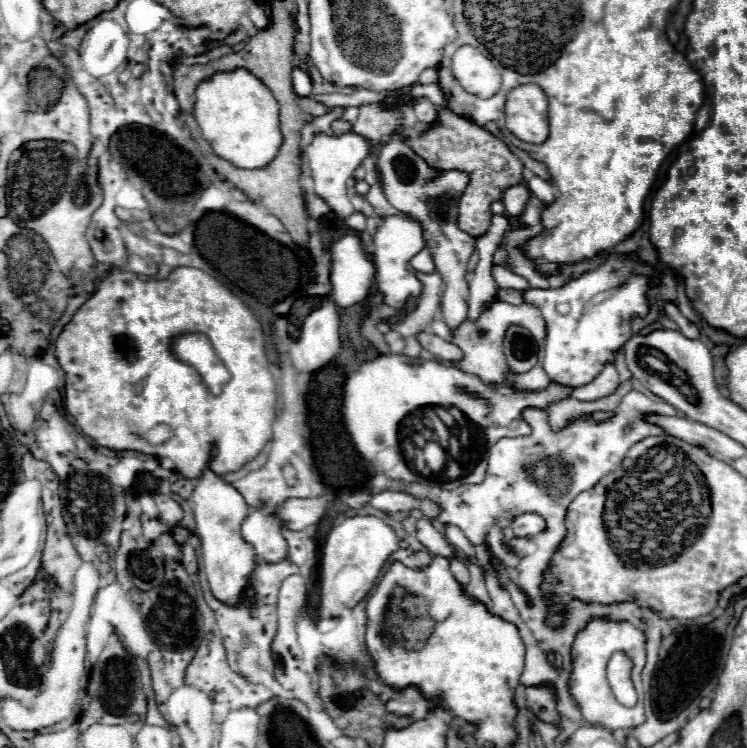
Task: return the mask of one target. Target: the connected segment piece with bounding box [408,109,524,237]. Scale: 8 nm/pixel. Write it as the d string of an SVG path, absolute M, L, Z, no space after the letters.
M448 109L440 111L438 123L428 133L410 139L408 145L436 171L464 171L470 175L470 185L464 189L458 201L458 227L472 237L480 237L488 231L492 219L492 211L488 207L494 201L500 201L508 187L522 183L522 161L498 137L490 135L472 121L458 119Z

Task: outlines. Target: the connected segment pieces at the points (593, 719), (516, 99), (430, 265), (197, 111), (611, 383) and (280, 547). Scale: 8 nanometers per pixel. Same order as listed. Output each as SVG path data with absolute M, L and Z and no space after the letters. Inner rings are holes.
M590 619L586 627L576 635L572 645L572 675L568 679L568 691L574 697L578 709L582 711L584 721L604 725L612 731L616 729L634 729L646 721L642 697L640 703L634 709L628 709L620 703L616 703L616 697L612 695L612 689L606 681L606 665L612 653L624 651L634 661L634 677L638 677L646 665L646 635L634 627L628 621L612 621L612 619Z
M536 83L514 87L506 99L506 129L526 143L548 139L548 99Z
M428 248L422 249L416 257L410 261L410 265L420 271L420 273L430 273L434 271L434 259L432 259L431 253Z
M244 69L218 71L216 75L204 79L196 87L194 117L214 153L242 169L266 167L278 155L282 145L278 103L268 87Z
M608 363L604 367L604 371L592 381L588 383L584 389L586 391L574 391L572 397L578 399L578 401L596 401L600 397L608 397L616 391L616 387L620 385L620 379L618 379L618 371L612 363Z
M252 511L242 523L242 537L254 547L258 563L280 563L286 557L288 545L282 537L280 521L274 515Z

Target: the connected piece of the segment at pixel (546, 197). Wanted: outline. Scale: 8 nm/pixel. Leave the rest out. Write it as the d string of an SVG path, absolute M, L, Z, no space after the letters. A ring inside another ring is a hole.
M534 175L534 177L530 177L528 187L530 187L530 191L532 191L540 201L544 201L544 203L552 203L552 201L556 199L554 187L552 187L548 181L544 181L544 179L536 177L536 175Z

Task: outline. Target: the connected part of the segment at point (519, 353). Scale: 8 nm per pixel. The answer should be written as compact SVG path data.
M512 325L504 335L504 355L512 373L530 371L538 361L538 343L528 329Z

